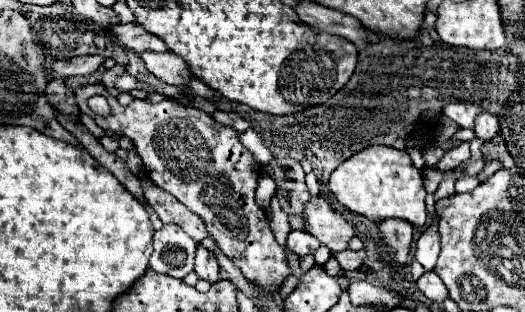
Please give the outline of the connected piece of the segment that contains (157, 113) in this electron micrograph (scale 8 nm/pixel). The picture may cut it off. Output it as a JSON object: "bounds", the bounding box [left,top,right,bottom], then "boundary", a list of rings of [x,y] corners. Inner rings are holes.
{"bounds":[75,84,289,292],"boundary":[[[103,84],[79,86],[75,100],[79,110],[91,116],[103,130],[121,130],[133,140],[149,178],[207,222],[221,252],[241,268],[249,282],[271,292],[281,288],[283,280],[289,276],[287,260],[271,232],[265,210],[255,204],[255,188],[261,170],[251,152],[239,142],[235,128],[213,120],[199,108],[169,98],[159,104],[133,98],[129,106],[121,106]],[[95,94],[109,100],[111,116],[97,116],[87,106],[87,100]]]}

